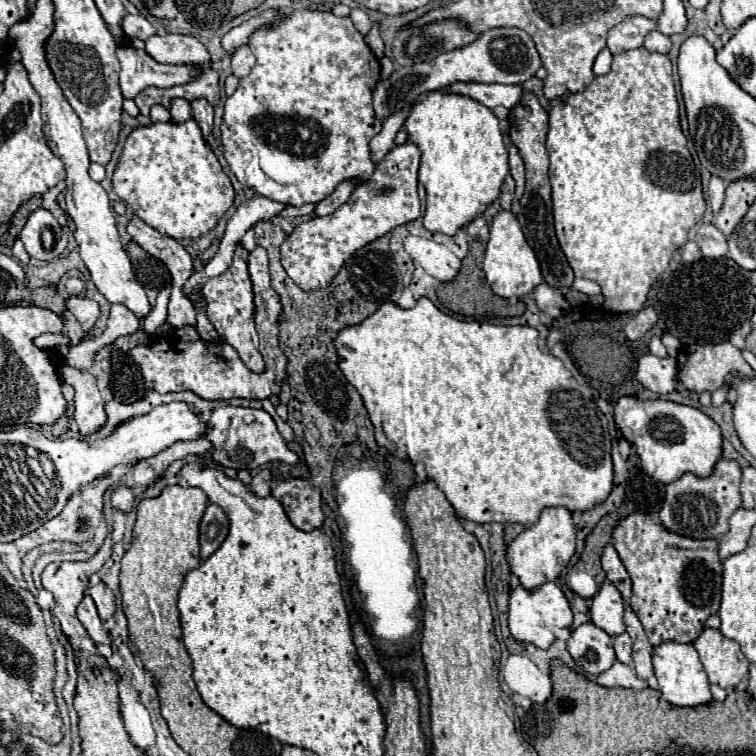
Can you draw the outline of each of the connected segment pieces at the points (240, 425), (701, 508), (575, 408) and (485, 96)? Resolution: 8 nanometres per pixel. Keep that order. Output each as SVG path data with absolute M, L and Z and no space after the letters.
M220 407L208 419L208 431L204 437L212 443L208 455L214 463L232 469L256 469L262 463L270 461L286 461L296 463L298 457L286 447L286 441L280 437L274 419L262 409L246 409L246 407Z
M720 459L714 465L710 477L698 477L692 473L684 473L678 481L666 485L666 499L660 509L660 521L666 529L686 535L692 539L714 539L728 531L730 515L742 505L740 497L742 469L736 461Z
M420 297L416 307L402 309L392 301L386 301L374 311L370 317L360 321L358 325L348 325L338 331L334 339L334 347L338 353L338 367L348 379L352 387L360 393L368 417L374 425L376 443L388 449L400 461L424 463L428 479L444 491L446 499L452 503L458 515L474 523L522 523L526 527L538 523L538 517L544 507L568 507L570 511L586 511L594 505L602 503L612 489L612 459L610 459L610 435L608 421L602 411L596 407L590 387L580 385L572 373L550 353L542 353L538 349L538 331L532 327L506 327L492 323L476 323L476 321L460 321L446 313L442 313L430 299Z
M452 83L448 87L454 93L462 93L462 95L470 95L472 99L484 103L486 107L494 109L498 105L512 109L522 95L522 89L516 85L484 85L484 83Z

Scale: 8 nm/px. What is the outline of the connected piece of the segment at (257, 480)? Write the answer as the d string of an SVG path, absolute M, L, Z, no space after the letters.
M262 469L250 483L250 491L258 497L268 497L270 495L270 481L272 481L272 475L268 469Z

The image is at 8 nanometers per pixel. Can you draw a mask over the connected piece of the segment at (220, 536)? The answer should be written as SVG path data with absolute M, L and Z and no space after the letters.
M210 503L200 521L200 557L202 557L202 561L206 561L224 543L228 529L230 529L230 521L228 521L224 509L216 503Z

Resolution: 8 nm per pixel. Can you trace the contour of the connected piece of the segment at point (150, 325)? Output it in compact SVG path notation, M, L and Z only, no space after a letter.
M172 281L166 283L166 287L160 289L158 293L158 299L156 299L156 305L152 309L152 313L148 315L148 319L144 319L144 325L142 325L142 331L146 335L152 335L164 321L166 321L166 307L168 307L168 297L170 297L170 291L172 291Z

